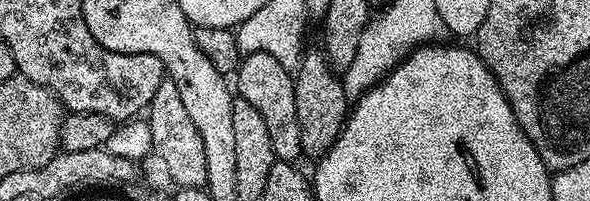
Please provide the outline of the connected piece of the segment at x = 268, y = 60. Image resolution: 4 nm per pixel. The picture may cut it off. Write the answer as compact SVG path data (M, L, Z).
M255 52L242 58L236 72L237 87L235 83L235 91L238 96L247 101L251 101L251 105L255 105L255 109L259 109L259 113L263 116L263 121L267 121L267 134L271 136L271 149L274 156L281 161L297 161L302 158L301 150L301 134L299 133L299 121L295 113L295 89L293 88L294 76L291 71L284 68L283 65L265 52Z

